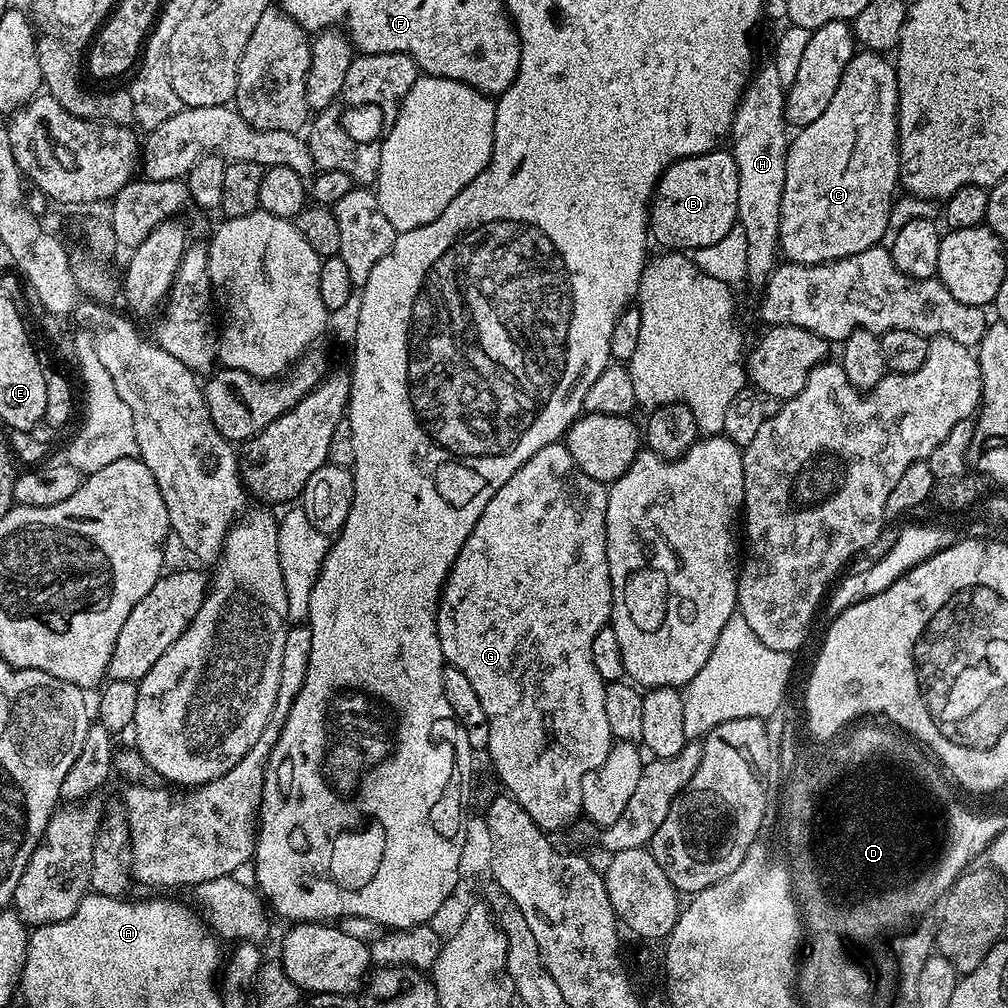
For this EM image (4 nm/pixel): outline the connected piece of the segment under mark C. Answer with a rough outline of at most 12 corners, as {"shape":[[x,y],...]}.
{"shape":[[853,55],[791,137],[780,252],[877,247],[898,192],[896,70]]}

